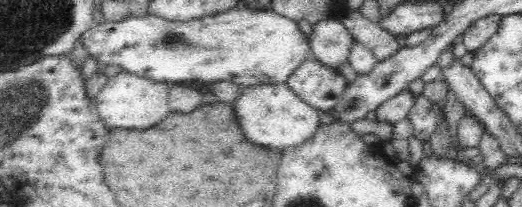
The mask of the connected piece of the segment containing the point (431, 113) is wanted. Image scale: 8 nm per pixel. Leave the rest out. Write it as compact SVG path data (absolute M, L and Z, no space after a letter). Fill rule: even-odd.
M424 95L413 96L413 106L407 118L413 125L413 135L421 142L429 140L430 136L438 128L438 122L445 118L443 110L440 110L434 102Z

